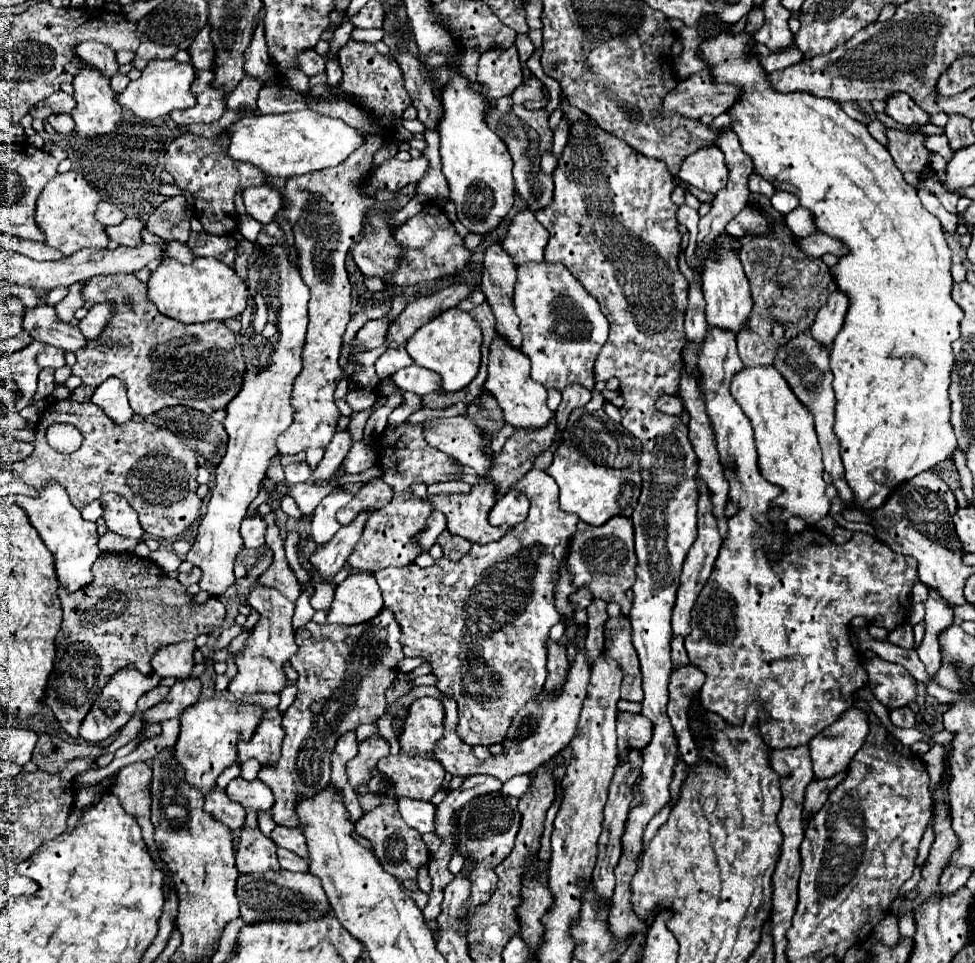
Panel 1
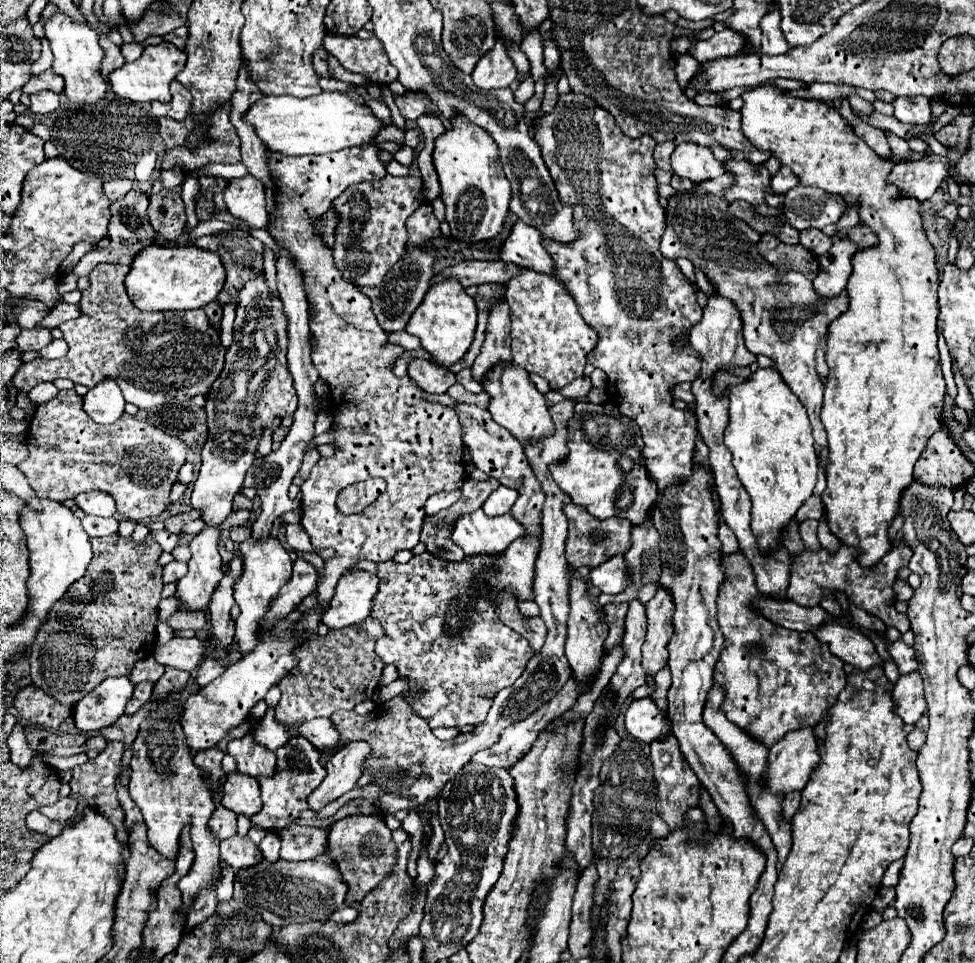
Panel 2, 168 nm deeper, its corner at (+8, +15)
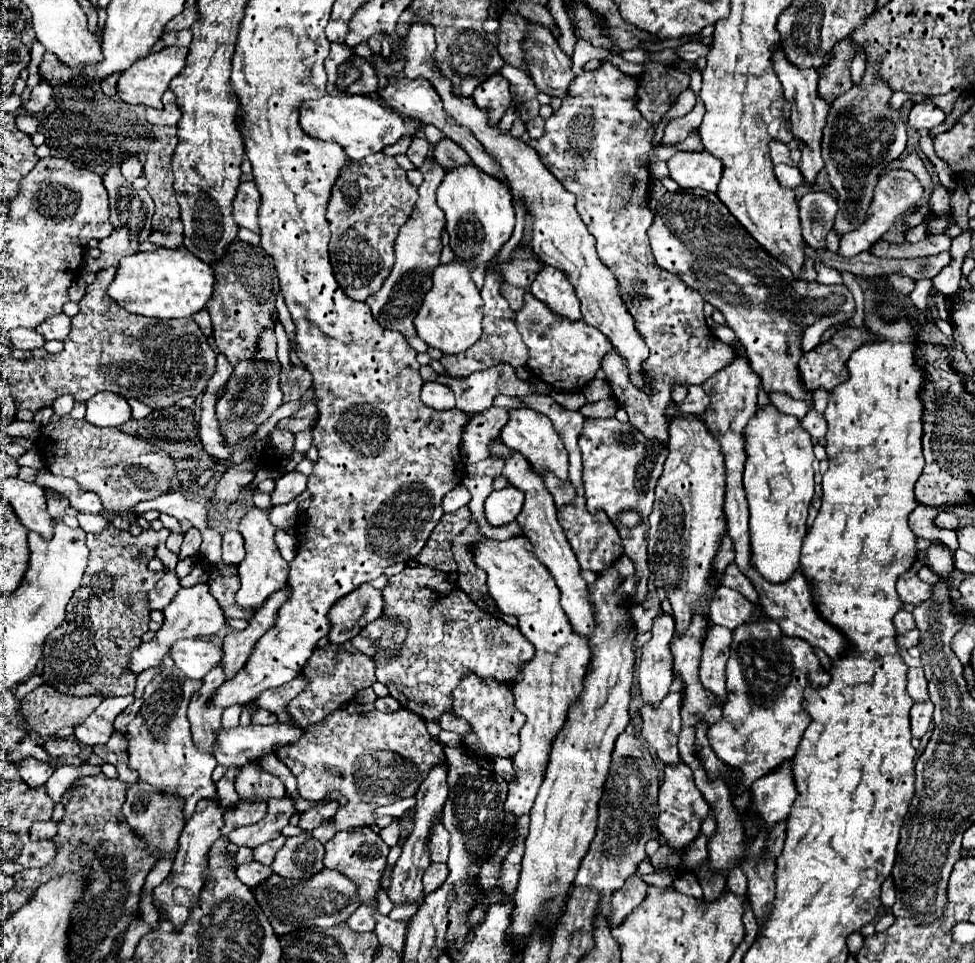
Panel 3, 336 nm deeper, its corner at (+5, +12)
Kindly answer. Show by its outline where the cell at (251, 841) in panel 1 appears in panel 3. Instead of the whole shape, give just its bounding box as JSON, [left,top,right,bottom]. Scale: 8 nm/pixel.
[235,861,271,889]

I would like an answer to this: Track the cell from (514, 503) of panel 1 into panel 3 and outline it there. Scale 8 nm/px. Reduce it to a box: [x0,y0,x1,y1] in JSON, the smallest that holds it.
[485,485,523,527]

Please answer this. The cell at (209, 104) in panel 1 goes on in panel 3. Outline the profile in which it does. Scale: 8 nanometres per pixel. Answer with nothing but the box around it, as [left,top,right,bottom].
[147,91,181,125]

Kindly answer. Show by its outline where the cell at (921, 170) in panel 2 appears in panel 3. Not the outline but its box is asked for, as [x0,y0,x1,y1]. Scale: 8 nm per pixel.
[839,169,923,257]

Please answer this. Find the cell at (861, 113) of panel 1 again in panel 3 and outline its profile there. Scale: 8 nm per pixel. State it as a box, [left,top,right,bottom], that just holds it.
[663,102,705,143]

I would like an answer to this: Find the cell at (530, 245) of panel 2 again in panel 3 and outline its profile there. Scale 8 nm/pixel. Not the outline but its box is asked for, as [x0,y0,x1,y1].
[529,263,581,321]

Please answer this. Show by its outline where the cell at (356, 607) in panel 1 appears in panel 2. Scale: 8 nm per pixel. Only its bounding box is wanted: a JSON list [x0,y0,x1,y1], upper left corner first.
[322,568,378,628]

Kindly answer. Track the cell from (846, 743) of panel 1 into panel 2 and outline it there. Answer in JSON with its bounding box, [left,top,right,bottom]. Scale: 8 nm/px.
[764,728,820,794]

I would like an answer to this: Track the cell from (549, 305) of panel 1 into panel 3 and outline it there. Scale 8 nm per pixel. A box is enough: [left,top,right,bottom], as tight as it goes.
[517,293,613,391]

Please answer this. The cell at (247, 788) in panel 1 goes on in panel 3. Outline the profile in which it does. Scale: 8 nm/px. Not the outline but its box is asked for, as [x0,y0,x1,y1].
[220,801,267,836]

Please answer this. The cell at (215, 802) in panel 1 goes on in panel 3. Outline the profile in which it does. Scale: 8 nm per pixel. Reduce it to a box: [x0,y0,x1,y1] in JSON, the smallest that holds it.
[189,663,223,753]

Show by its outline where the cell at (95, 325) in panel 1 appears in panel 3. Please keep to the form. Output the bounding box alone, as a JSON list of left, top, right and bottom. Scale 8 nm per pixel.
[35,313,71,341]

